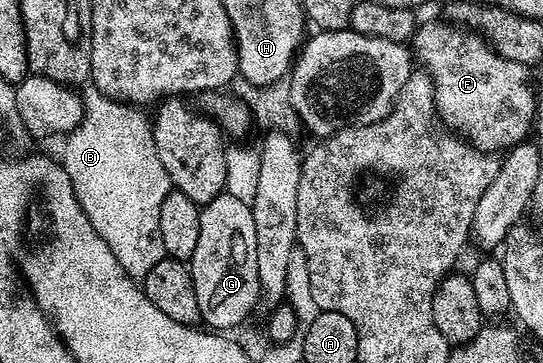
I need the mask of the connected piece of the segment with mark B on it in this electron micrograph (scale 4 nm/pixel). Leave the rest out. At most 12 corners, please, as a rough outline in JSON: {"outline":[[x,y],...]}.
{"outline":[[93,83],[62,163],[135,280],[165,259],[151,123]]}

